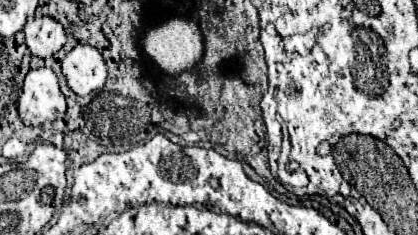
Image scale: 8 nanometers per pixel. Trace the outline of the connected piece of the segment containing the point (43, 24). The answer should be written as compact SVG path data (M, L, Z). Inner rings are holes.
M39 16L39 18L29 20L25 24L23 32L25 32L25 42L27 42L31 54L39 56L39 58L53 56L67 42L63 24L51 16Z

